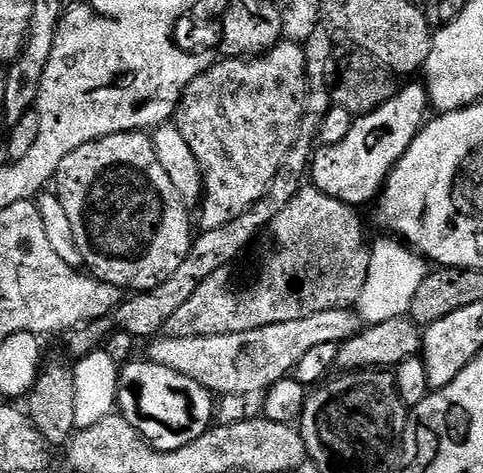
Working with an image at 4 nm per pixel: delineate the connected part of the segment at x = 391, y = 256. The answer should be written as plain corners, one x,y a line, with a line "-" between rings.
387,239
370,246
369,275
365,279
365,287
357,302
357,312
360,322
367,325
385,323
385,319
397,319
410,314
413,294
417,287
427,278
429,265
414,249
408,247
402,240

